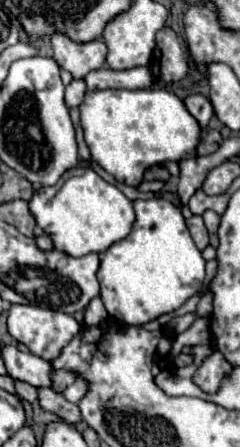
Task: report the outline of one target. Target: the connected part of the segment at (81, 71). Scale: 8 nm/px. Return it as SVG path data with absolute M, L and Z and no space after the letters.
M50 34L48 40L54 60L60 68L68 70L72 78L84 78L90 70L102 68L106 60L106 44L102 40L72 42L66 34Z

